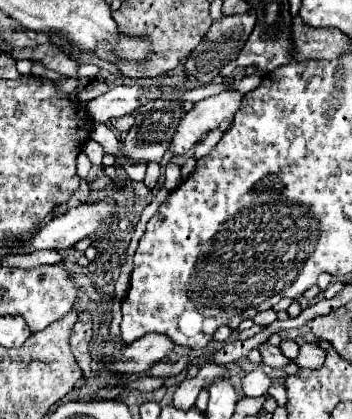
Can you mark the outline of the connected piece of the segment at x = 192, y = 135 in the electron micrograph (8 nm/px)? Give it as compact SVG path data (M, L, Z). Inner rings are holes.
M224 90L218 96L210 96L206 100L200 100L192 106L190 112L184 114L180 120L172 140L170 140L170 152L174 156L186 154L192 146L196 146L204 134L218 128L222 120L232 118L242 102L242 94L236 90Z

